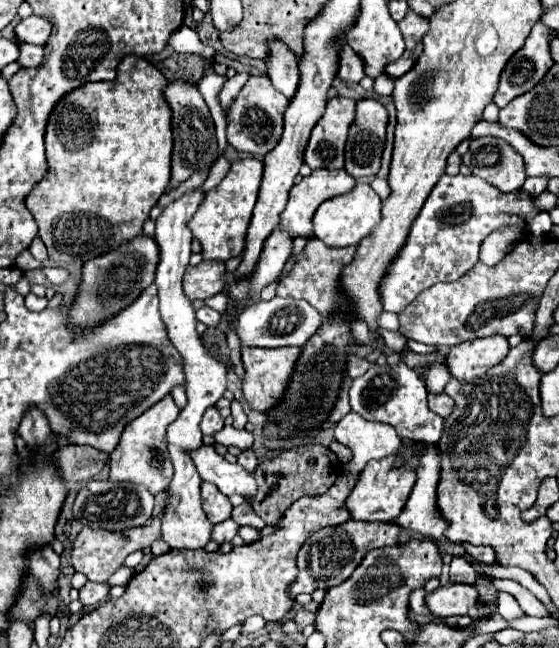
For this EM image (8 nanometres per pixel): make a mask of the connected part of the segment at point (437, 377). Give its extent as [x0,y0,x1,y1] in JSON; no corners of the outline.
[421,363,451,395]

